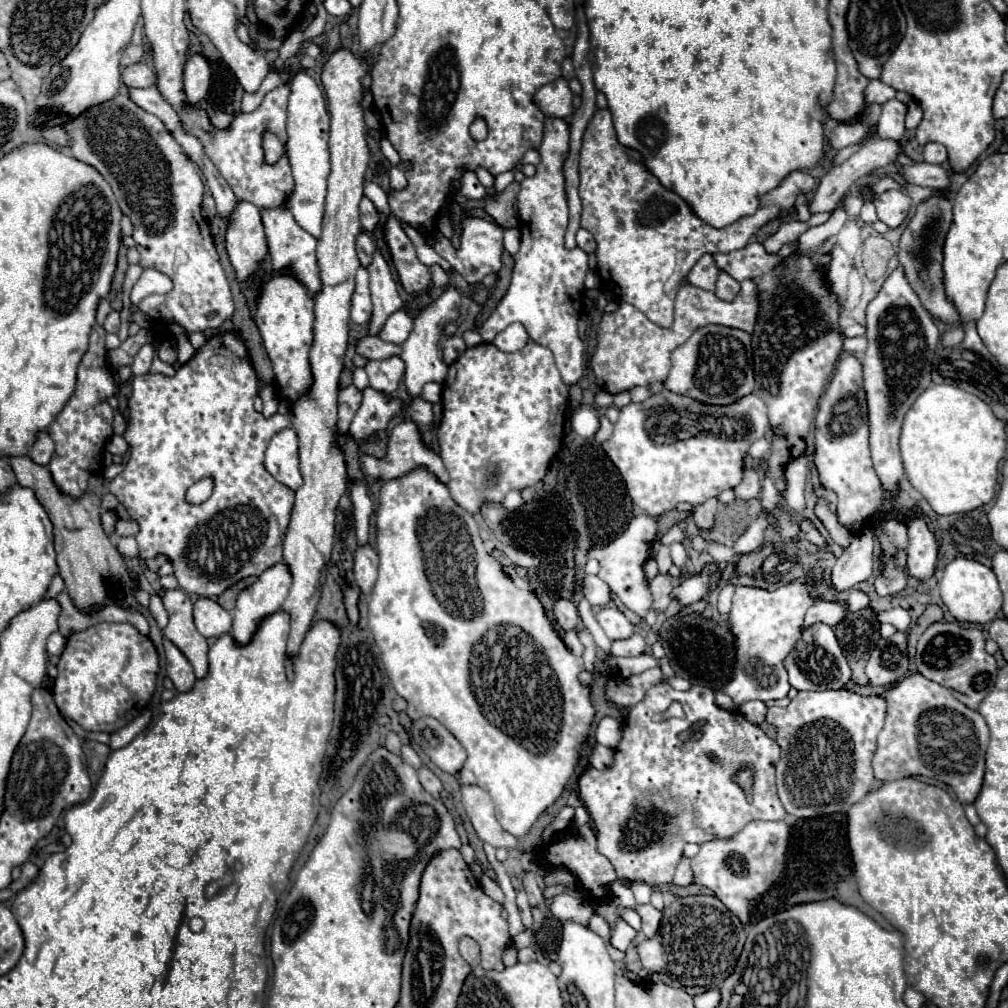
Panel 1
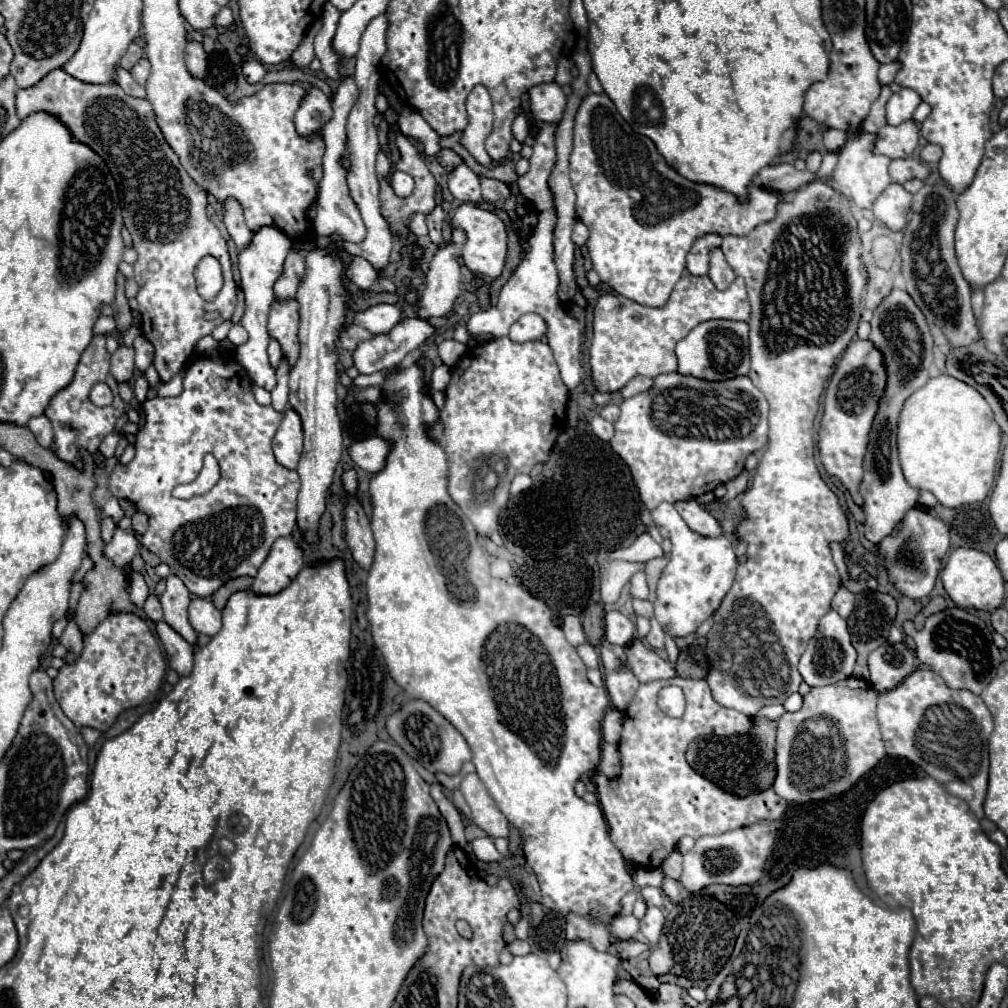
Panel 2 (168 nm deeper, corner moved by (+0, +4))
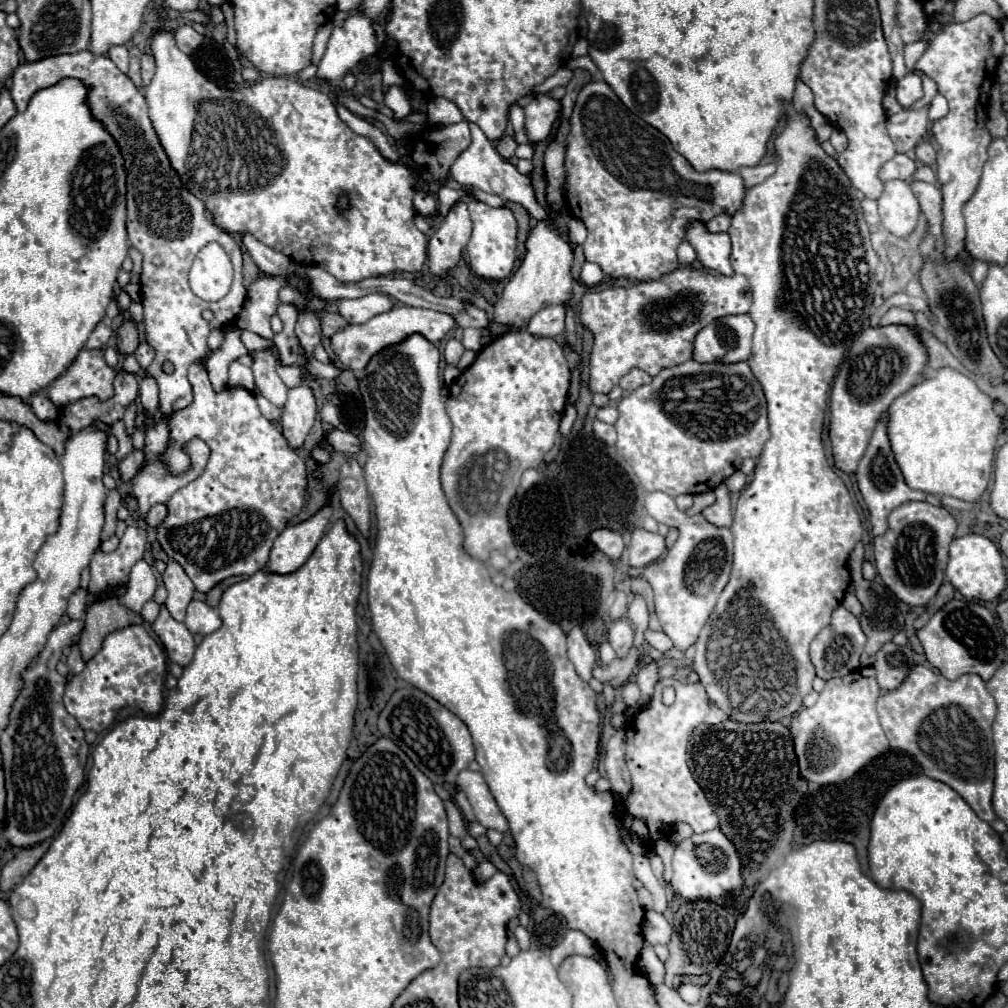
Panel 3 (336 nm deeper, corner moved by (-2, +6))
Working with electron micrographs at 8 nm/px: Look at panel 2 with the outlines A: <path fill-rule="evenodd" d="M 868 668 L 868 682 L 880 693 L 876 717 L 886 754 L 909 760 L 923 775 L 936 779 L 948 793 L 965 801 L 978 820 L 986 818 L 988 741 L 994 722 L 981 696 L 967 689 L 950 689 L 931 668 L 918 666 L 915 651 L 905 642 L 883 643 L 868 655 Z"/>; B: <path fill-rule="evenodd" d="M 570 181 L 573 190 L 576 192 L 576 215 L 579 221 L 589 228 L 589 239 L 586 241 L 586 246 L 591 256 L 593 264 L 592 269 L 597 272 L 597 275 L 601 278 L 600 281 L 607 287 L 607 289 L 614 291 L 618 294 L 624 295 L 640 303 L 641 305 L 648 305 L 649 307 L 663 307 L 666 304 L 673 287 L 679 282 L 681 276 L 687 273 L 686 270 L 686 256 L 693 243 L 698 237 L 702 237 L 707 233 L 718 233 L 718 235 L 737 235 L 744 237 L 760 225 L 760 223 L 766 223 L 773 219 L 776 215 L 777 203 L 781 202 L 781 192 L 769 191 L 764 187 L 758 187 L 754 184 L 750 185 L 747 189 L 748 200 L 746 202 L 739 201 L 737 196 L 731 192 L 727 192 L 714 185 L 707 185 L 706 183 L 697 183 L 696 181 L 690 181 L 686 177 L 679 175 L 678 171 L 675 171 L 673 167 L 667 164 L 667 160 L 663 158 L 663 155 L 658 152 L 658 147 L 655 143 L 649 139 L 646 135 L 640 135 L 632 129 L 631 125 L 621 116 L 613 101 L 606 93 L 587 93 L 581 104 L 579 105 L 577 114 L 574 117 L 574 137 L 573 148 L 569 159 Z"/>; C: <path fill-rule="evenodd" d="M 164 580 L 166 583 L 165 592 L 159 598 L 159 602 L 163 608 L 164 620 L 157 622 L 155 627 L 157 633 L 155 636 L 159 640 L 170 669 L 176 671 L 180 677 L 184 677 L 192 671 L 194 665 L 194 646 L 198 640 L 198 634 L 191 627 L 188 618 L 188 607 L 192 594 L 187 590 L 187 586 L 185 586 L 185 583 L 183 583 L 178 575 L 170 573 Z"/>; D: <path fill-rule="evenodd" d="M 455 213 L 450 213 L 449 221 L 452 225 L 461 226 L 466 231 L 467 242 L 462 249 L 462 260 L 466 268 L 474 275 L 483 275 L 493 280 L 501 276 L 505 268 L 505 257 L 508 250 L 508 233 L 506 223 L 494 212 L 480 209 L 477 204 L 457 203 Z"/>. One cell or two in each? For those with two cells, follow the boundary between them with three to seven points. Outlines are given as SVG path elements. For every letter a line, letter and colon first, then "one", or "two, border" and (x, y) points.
A: two, border (918, 666), (897, 686), (880, 694)
B: one
C: two, border (163, 620), (178, 632), (193, 646)
D: one

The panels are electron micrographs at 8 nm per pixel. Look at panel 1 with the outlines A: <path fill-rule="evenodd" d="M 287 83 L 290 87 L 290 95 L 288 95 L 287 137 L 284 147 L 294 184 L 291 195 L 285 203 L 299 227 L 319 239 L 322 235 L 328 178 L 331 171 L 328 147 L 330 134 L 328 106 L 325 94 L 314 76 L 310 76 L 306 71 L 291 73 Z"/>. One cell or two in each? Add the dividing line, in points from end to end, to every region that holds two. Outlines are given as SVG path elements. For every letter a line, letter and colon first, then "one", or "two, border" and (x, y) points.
A: one

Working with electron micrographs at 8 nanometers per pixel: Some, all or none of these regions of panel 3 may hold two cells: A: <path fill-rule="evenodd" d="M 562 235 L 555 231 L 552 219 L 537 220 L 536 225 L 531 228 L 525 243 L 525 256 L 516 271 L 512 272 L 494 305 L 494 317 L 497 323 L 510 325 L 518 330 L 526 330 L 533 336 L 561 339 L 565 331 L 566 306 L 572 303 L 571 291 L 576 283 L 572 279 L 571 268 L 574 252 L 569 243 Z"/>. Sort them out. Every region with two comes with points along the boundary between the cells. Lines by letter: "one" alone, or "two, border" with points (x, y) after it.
A: two, border (566, 305), (548, 304), (540, 308), (528, 319), (524, 327), (525, 329)

